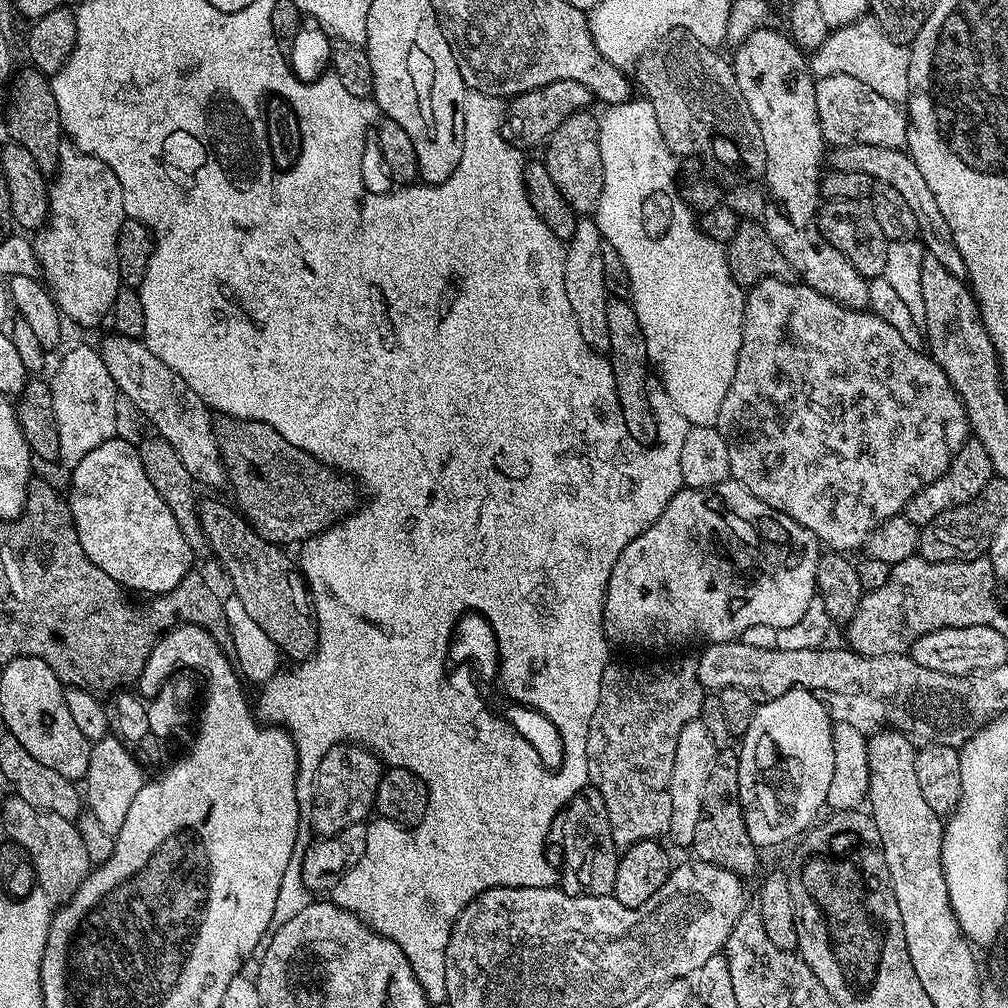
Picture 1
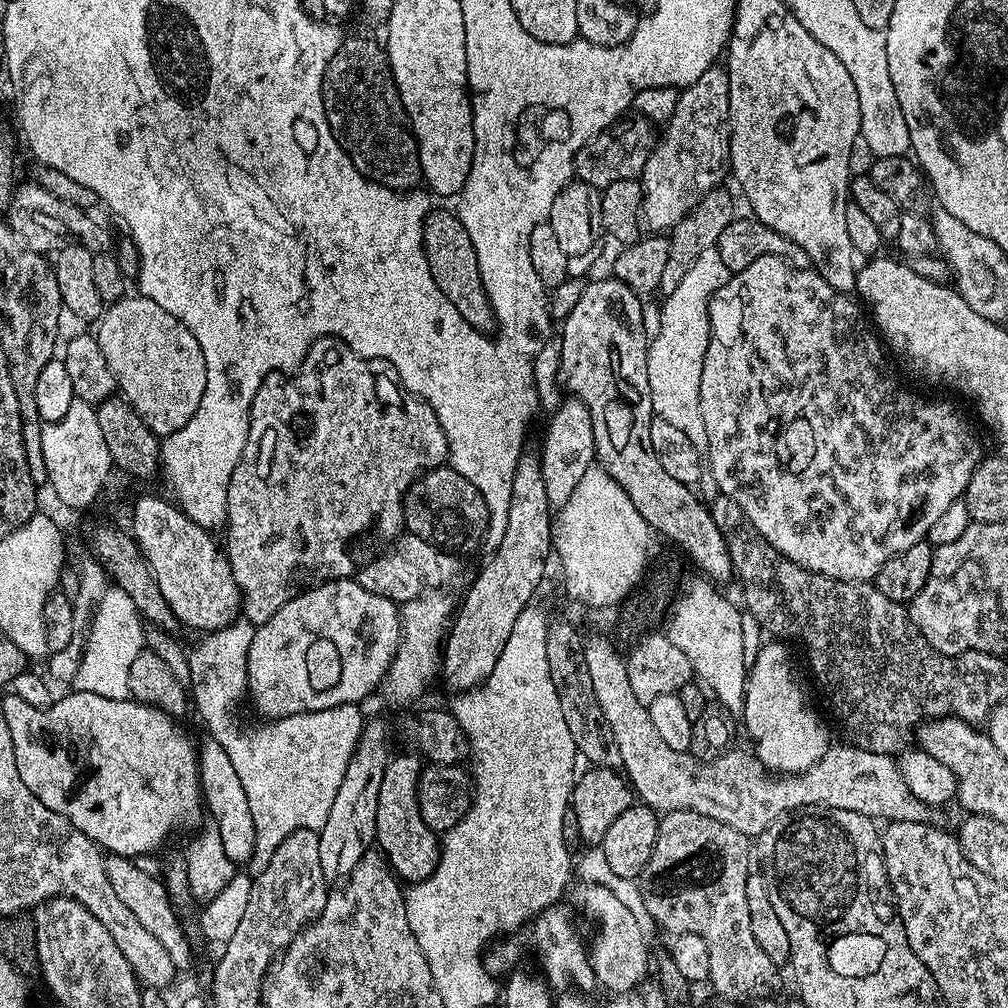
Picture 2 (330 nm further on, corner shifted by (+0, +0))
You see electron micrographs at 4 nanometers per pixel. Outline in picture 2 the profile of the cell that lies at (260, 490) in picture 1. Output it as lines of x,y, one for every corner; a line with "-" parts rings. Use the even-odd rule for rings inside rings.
450,466
431,468
419,476
404,496
404,522
413,536
430,542
443,552
461,554
472,552
488,535
488,507
486,498
462,474

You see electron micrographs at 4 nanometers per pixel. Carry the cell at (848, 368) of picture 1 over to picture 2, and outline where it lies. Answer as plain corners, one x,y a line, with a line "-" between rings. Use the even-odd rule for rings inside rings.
773,256
754,258
754,262
750,262
750,266
746,266
746,270
729,275
726,286
722,286
708,299
708,330
710,335
708,337
706,358
702,362
700,405
702,406
702,422
706,426
706,442
708,443
706,468
707,471
712,473
719,495
734,498
734,502
738,502
738,506
742,506
746,518
750,518
750,522
758,530
758,534
762,534
762,538
766,538
766,542
770,542
770,546
774,546
774,550
778,550
786,558
790,558
790,562
794,562
798,566
802,566
811,572
829,576
835,580
872,582
875,581
878,570
887,560
894,558
894,554
898,554
902,550
907,550
909,546
914,546
914,542
925,539
930,530
930,526
934,526
934,522
938,517
940,517
951,504
957,503
957,501
965,495
971,475
974,474
975,468
978,467
982,459
982,451
980,452
980,444
976,441
976,436
972,433
971,426
964,421
963,414
960,413
950,401
923,400
922,397
915,396
910,389
903,388
903,386
900,385
900,380
896,377
895,370
888,365
889,353
886,351
881,337
870,327
865,313
862,311
862,308
862,313
860,313
859,307
861,308
861,305
857,303
851,295
834,290
834,286
830,286
815,270
798,270
794,266
790,266
782,258
774,258

